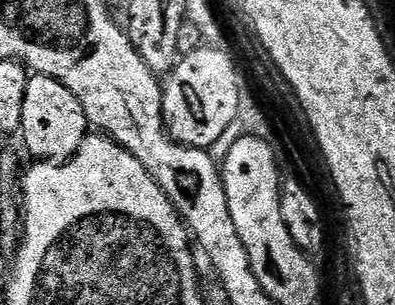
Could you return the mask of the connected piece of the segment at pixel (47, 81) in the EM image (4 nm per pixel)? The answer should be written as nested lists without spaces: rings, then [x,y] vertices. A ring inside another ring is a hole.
[[[38,73],[26,90],[20,139],[38,161],[65,161],[78,152],[88,134],[86,114],[76,97],[60,81]]]

